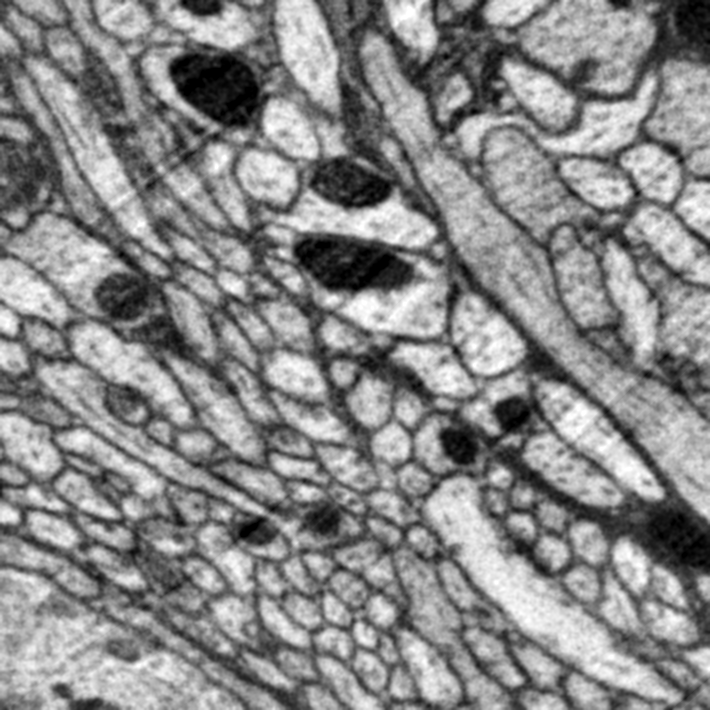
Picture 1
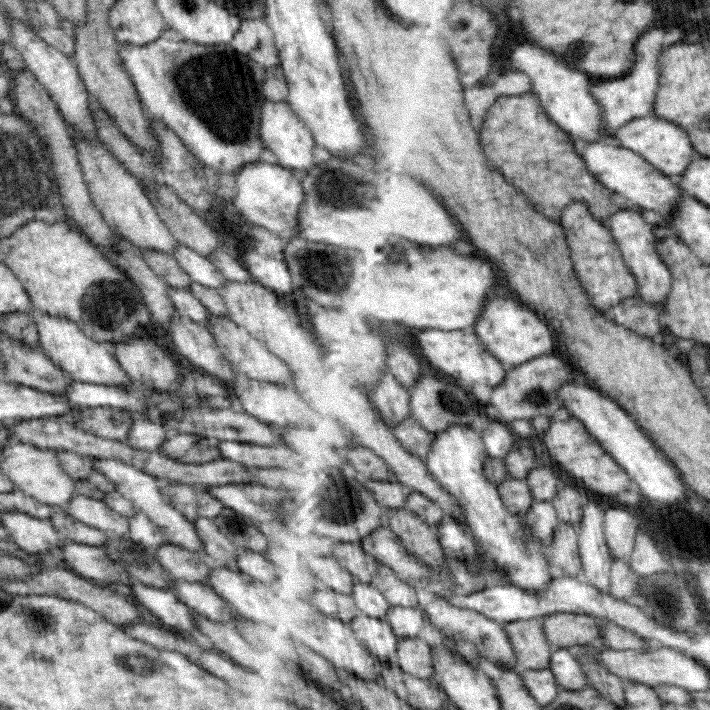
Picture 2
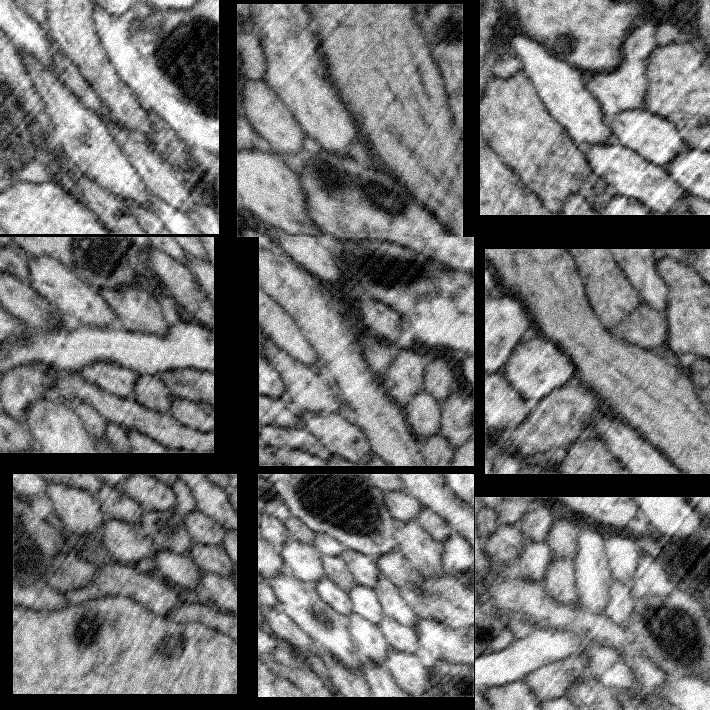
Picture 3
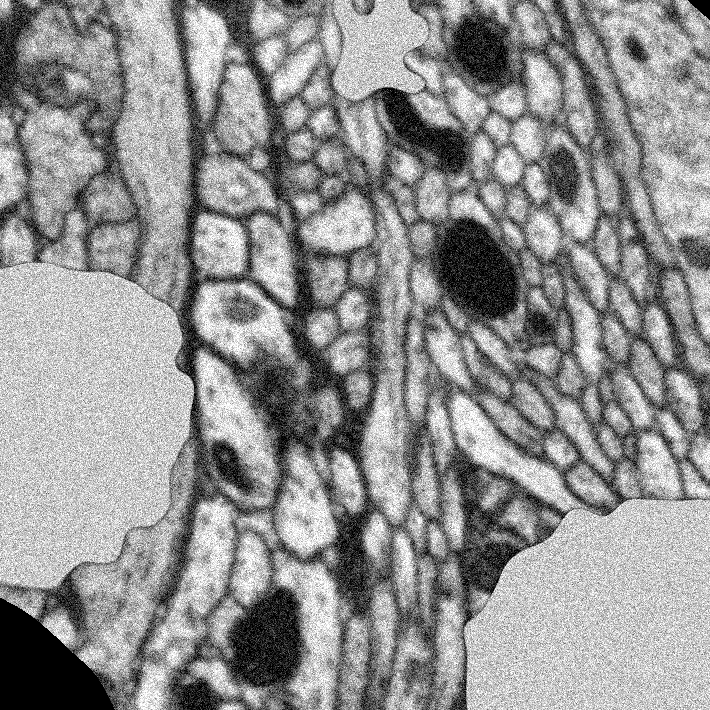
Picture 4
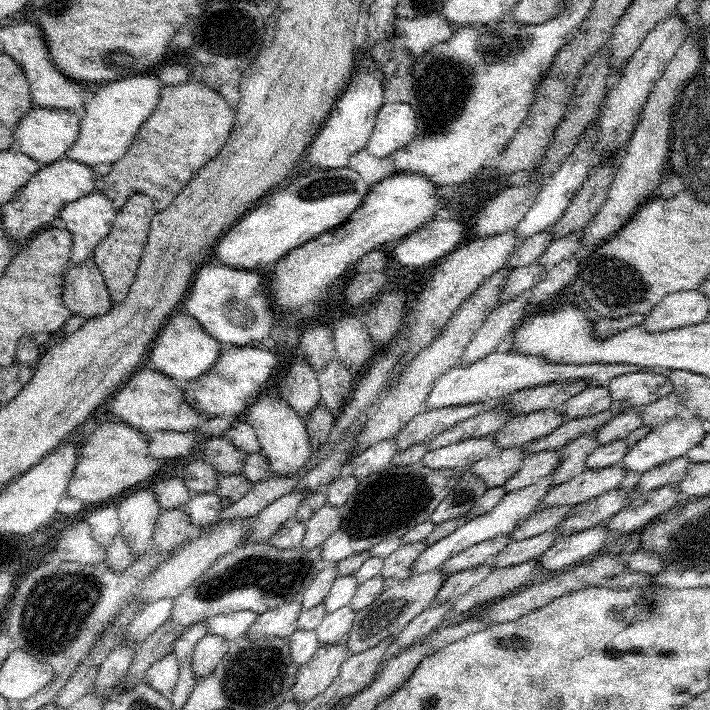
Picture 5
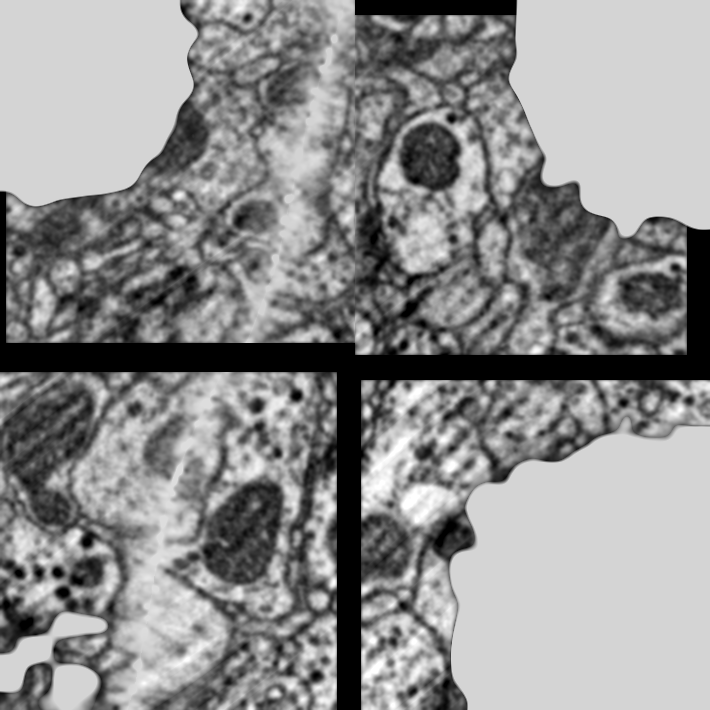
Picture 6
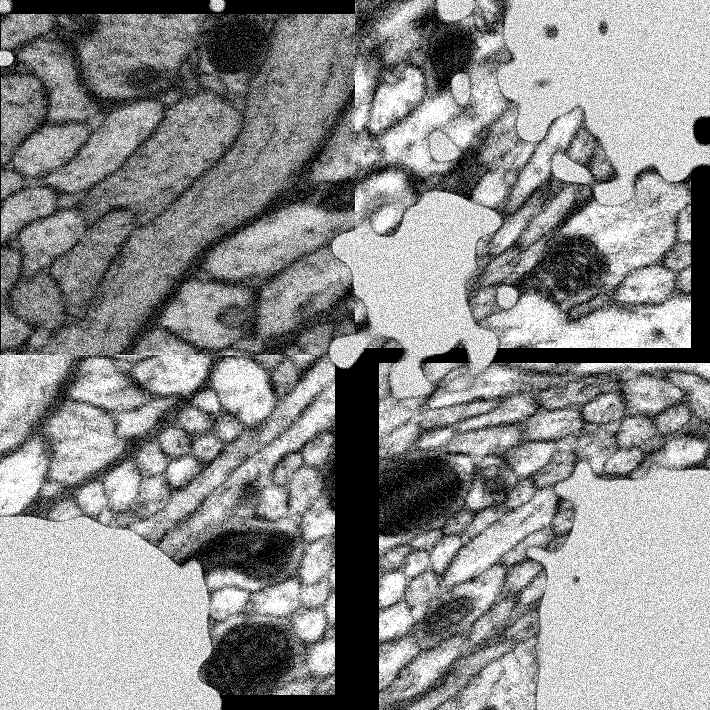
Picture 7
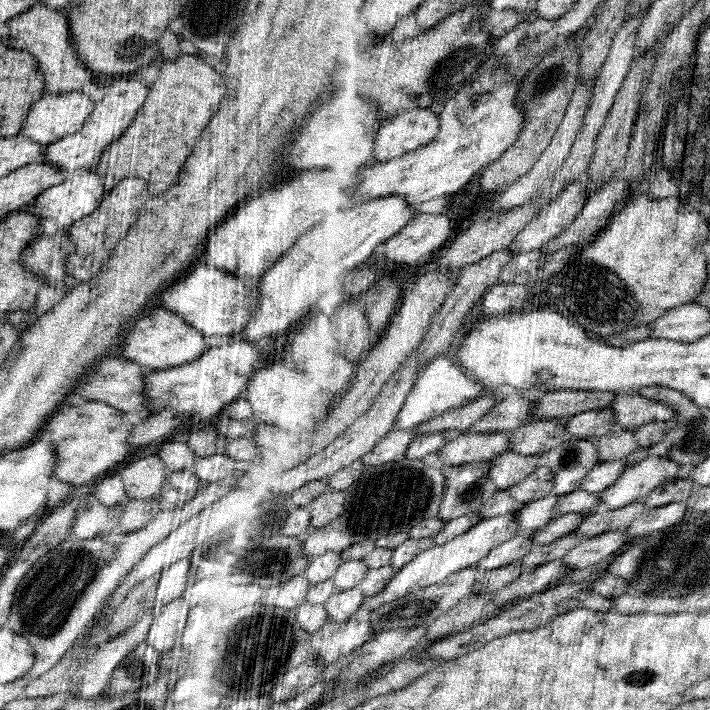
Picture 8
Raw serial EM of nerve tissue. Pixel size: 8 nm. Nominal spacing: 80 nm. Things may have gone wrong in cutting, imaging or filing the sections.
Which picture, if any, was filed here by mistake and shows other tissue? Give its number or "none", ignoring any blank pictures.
6

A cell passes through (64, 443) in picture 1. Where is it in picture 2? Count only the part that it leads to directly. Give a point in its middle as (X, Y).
(144, 490)

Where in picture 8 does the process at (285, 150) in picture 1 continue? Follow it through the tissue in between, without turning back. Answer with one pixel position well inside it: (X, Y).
(412, 130)

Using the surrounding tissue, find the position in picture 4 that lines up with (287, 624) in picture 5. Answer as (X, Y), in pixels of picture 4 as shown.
(476, 114)

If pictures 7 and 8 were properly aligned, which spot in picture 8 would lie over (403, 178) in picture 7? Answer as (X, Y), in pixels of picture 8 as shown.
(416, 195)

